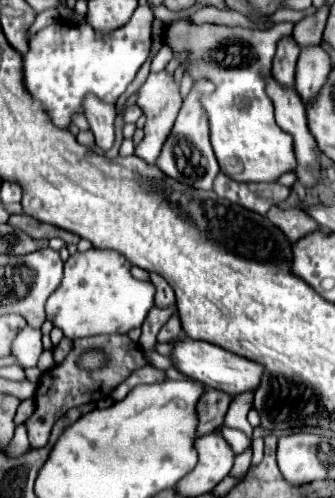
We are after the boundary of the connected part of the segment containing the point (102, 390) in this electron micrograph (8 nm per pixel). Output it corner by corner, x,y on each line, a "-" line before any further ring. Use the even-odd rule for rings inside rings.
126,334
124,336
88,336
84,338
84,346
98,346
102,350
108,350
108,366
100,368
100,370
82,370
76,366
76,340
72,350
68,352
68,356
56,364
54,368
50,368
48,372
44,372
38,380
38,390
36,390
36,410
34,414
24,422
26,430
28,430
28,438
30,438
30,446
32,448
42,448
48,444
50,438
50,430
54,426
54,422
64,416
70,408
80,406
80,404
88,404
88,402
98,402
102,398
108,398
112,394
112,390
130,376
130,372
142,368
148,364
144,350
138,342
132,342

